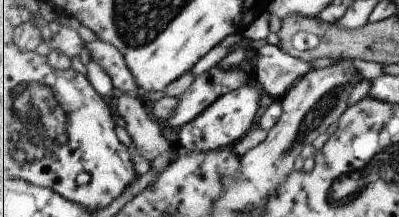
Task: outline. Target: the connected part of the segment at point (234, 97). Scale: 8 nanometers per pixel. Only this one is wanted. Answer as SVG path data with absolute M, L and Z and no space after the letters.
M245 85L241 89L230 91L227 95L220 97L212 103L199 117L183 125L178 134L176 145L190 152L206 152L219 150L228 146L233 147L245 134L248 134L257 124L259 116L263 111L261 97L265 93L261 86Z

